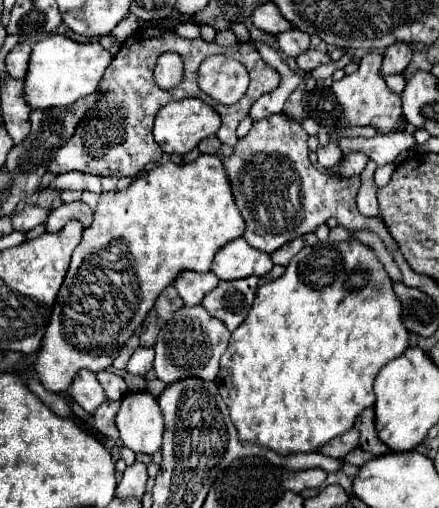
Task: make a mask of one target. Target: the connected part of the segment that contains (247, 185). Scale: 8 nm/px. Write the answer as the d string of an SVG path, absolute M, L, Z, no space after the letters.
M271 115L267 119L253 121L251 131L237 141L233 155L223 159L223 167L227 171L237 209L245 219L243 239L259 251L273 253L291 239L313 233L329 217L337 217L339 223L351 231L375 231L385 241L395 261L405 261L381 219L371 219L357 211L355 197L361 179L329 177L317 167L313 167L309 161L307 137L309 135L305 133L305 129L299 127L299 123L295 123L287 115Z

